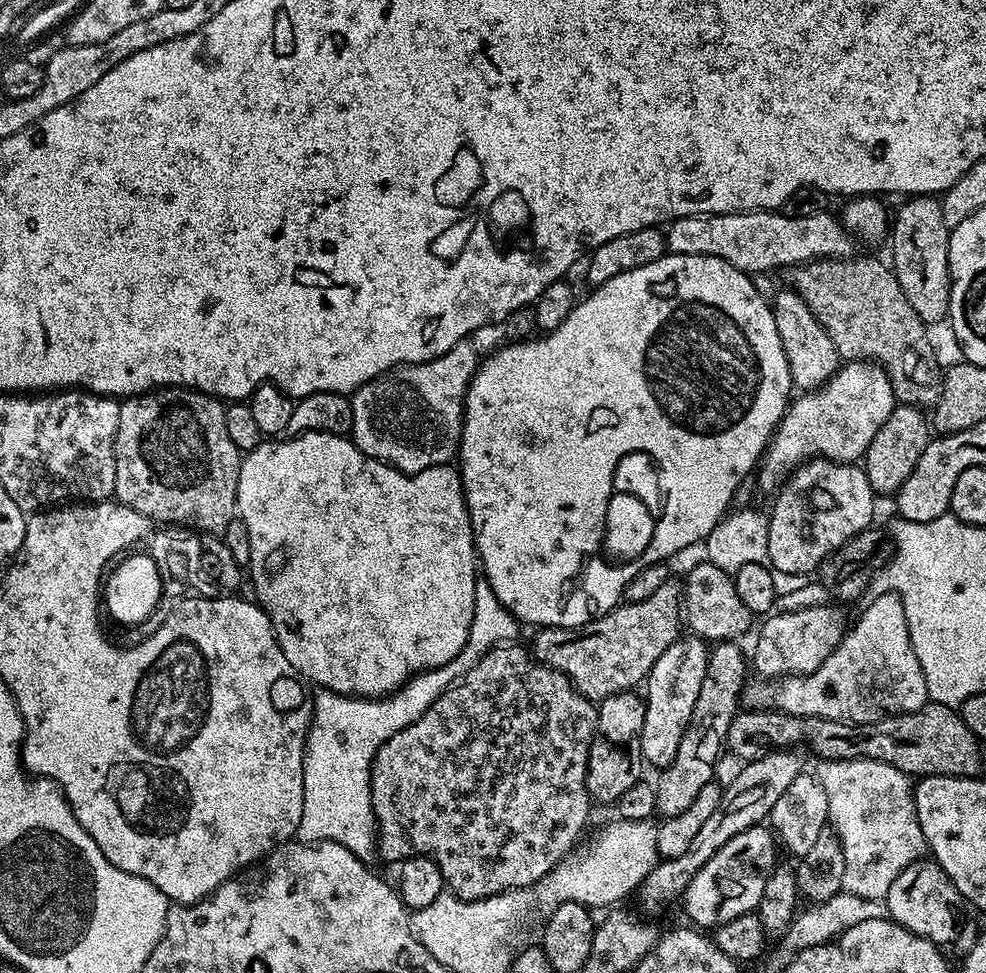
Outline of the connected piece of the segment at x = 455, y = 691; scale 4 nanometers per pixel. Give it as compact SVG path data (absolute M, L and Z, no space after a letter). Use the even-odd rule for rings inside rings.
M509 642L491 648L466 675L461 676L455 684L451 684L451 686L437 698L430 706L430 710L426 710L426 714L422 714L422 718L418 718L418 722L414 722L410 726L398 730L398 734L394 734L394 738L390 738L386 741L378 750L378 754L372 763L372 805L374 806L374 814L376 815L376 847L378 849L378 856L381 856L384 860L393 860L393 862L409 860L412 856L429 856L431 860L438 862L438 870L442 870L442 878L444 879L447 891L458 897L459 900L485 900L491 896L498 895L500 892L515 892L517 888L532 888L539 884L543 876L547 876L557 864L561 863L561 861L573 851L571 848L575 846L576 839L579 838L580 831L583 830L584 823L588 820L588 804L590 805L590 797L588 794L588 787L586 786L586 774L588 773L588 755L590 754L590 746L592 745L592 736L596 732L597 705L583 696L583 694L574 687L572 681L569 680L567 676L556 671L555 668L550 668L547 664L533 658L527 647L519 648L518 645L519 643Z

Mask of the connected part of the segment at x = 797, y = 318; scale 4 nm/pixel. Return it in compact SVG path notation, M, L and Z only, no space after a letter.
M784 286L777 291L771 302L774 326L778 326L778 338L782 338L782 350L786 350L786 362L790 366L792 383L801 393L815 392L841 367L842 361L830 334L810 314L810 306L791 288Z

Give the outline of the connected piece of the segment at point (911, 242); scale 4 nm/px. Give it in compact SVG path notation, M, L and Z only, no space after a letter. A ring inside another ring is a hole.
M935 195L908 196L905 201L897 212L895 209L890 220L890 267L898 278L898 286L902 286L902 294L906 294L906 302L914 306L914 314L918 314L926 326L936 326L940 319L947 317L950 306L950 229L944 221L942 203Z

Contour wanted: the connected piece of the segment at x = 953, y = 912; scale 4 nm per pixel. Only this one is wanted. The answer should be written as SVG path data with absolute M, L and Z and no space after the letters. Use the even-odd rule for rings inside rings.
M923 858L906 866L890 886L886 903L891 919L906 930L926 938L931 944L945 946L956 936L962 897L954 882L950 882L948 875L931 858Z

